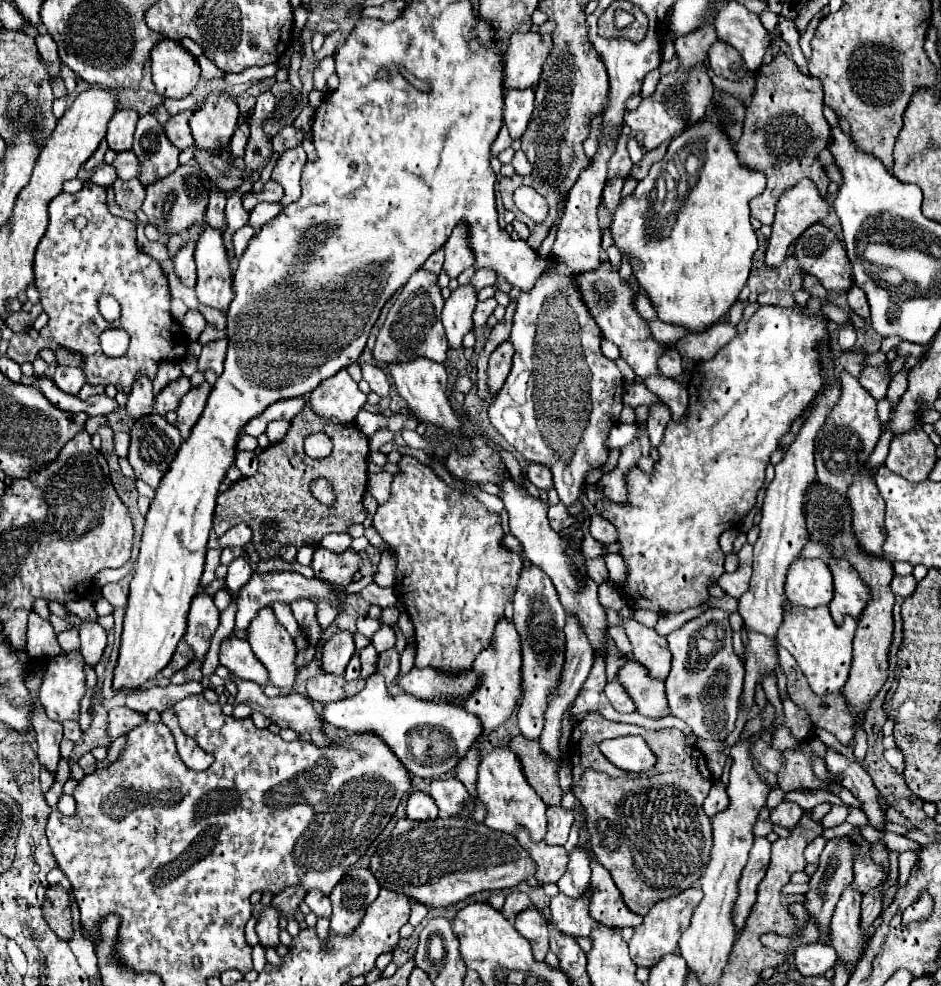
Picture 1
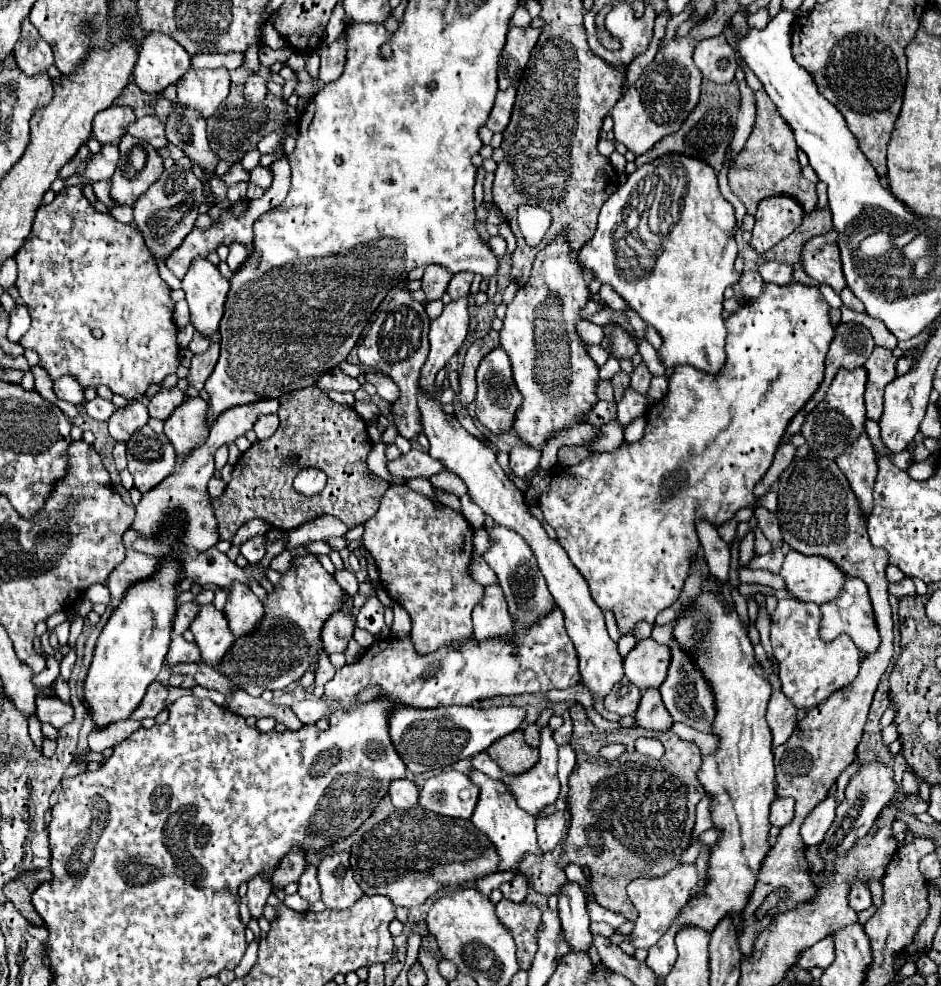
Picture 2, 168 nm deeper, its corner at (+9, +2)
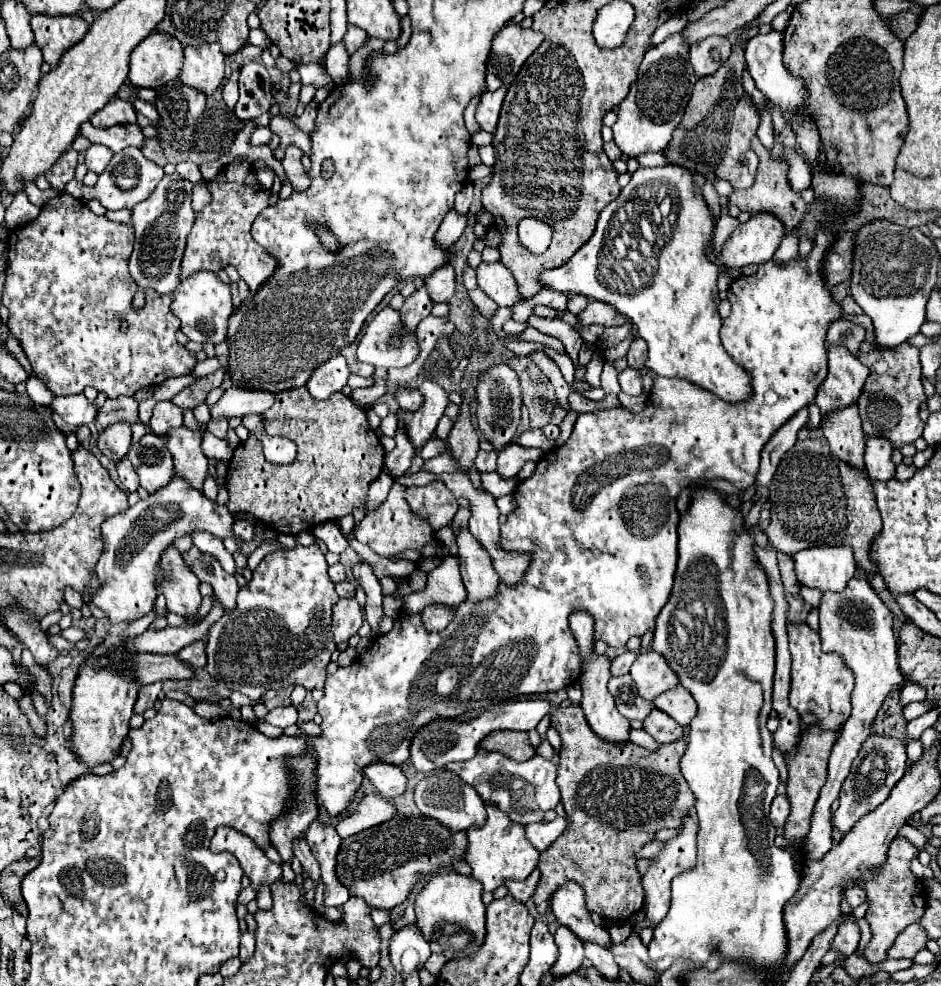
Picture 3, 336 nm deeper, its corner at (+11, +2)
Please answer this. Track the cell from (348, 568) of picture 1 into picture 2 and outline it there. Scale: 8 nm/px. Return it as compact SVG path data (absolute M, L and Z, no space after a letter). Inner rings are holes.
M305 554L305 556L293 556L291 566L287 574L281 574L281 580L275 584L275 590L267 594L267 600L263 602L265 614L259 620L259 626L249 634L241 636L233 642L233 646L227 650L223 660L219 662L217 670L231 680L231 684L237 690L245 690L251 696L261 696L265 690L283 690L291 682L297 682L307 670L317 670L317 656L323 650L321 642L321 630L325 620L335 612L341 610L345 604L347 594L341 590L339 584L335 584L335 578L319 564L317 556Z

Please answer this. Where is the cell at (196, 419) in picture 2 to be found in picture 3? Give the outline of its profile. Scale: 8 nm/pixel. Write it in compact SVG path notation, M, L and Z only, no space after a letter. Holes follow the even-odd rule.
M185 424L181 428L171 428L165 434L165 442L169 452L173 454L175 462L175 474L189 480L193 488L201 490L203 480L207 478L207 458L201 452L203 442L203 430L187 428Z

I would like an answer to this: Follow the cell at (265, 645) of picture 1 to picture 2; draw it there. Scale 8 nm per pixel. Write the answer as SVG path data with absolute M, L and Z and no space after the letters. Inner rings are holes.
M235 582L227 594L229 596L223 612L231 632L235 636L249 634L253 628L257 628L259 624L257 620L263 616L261 600L247 588L247 584L241 584L241 582Z

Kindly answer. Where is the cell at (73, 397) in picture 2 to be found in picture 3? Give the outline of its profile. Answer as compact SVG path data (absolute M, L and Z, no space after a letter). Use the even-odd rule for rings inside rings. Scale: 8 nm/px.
M83 394L55 396L49 408L53 412L57 412L71 426L91 424L91 422L95 422L95 414L97 414L97 406L91 404Z

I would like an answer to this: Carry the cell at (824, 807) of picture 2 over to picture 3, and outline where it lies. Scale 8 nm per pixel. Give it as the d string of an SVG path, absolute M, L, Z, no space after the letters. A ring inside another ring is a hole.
M859 576L849 580L847 588L839 594L827 592L821 596L819 604L819 636L823 644L823 652L837 652L843 656L845 664L855 674L855 690L851 696L853 712L845 722L841 736L837 738L831 758L829 758L829 776L825 786L821 788L819 800L815 804L811 816L811 830L805 838L805 854L811 860L823 858L833 848L833 828L831 828L831 804L837 800L841 792L841 784L849 774L851 762L855 760L861 744L867 740L871 732L871 722L883 704L885 696L893 688L901 688L905 678L897 666L897 644L893 638L893 614L875 594L871 584Z

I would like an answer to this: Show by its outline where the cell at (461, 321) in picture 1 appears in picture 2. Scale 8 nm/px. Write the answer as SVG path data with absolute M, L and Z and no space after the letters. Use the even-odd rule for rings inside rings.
M467 298L449 302L443 314L431 322L429 328L431 350L427 362L421 368L421 378L419 378L419 388L427 396L439 398L439 394L443 392L443 388L435 384L435 376L449 362L449 358L459 350L459 346L467 336L467 328L469 328Z

